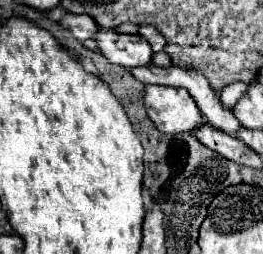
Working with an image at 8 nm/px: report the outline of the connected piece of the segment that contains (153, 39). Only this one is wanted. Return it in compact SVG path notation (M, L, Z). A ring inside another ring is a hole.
M141 26L139 34L151 44L153 52L163 52L165 50L165 38L153 26Z

